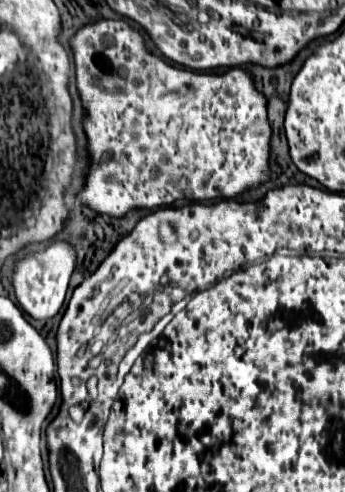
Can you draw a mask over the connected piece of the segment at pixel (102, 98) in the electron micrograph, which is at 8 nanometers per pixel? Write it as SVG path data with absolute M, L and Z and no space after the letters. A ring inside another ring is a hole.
M99 20L81 26L75 36L69 40L69 46L75 54L75 86L79 90L85 116L83 116L83 130L87 136L87 152L91 158L91 164L85 168L85 188L75 196L75 202L81 206L91 208L95 214L109 216L109 218L123 218L133 210L153 210L157 206L173 204L175 200L215 200L215 198L235 198L243 192L249 192L253 188L259 188L271 178L271 138L273 130L267 118L267 98L261 94L253 82L253 74L245 68L229 68L223 74L207 74L207 72L195 72L177 68L173 64L163 62L157 54L151 54L147 50L147 38L143 30L133 26L129 20Z

